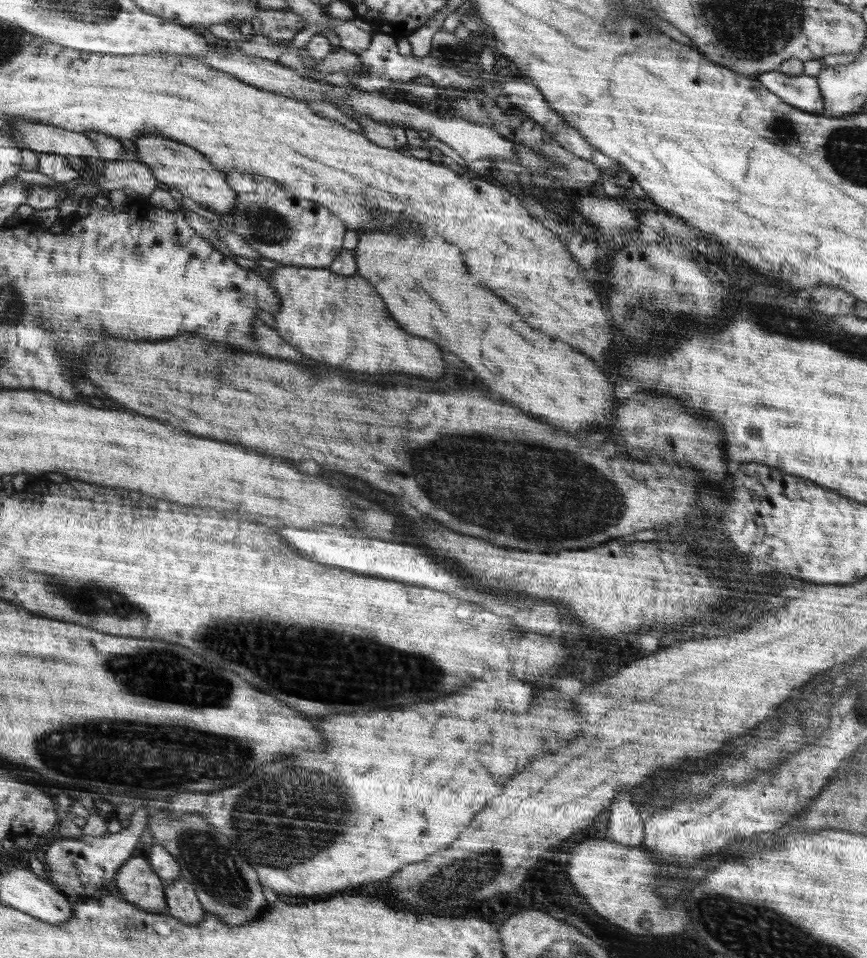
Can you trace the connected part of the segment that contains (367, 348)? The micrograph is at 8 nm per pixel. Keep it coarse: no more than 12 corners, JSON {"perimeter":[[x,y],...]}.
{"perimeter":[[282,265],[276,330],[370,374],[446,374],[360,275]]}

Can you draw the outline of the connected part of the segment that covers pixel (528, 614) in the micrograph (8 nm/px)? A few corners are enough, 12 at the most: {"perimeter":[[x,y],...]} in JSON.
{"perimeter":[[534,604],[510,619],[522,632],[558,630],[562,612],[554,604]]}

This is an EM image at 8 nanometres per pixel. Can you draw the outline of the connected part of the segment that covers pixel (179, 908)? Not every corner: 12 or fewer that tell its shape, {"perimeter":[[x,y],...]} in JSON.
{"perimeter":[[180,876],[165,891],[170,915],[198,924],[205,909]]}

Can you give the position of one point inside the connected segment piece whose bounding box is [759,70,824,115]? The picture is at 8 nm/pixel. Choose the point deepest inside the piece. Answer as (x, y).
(801, 91)

